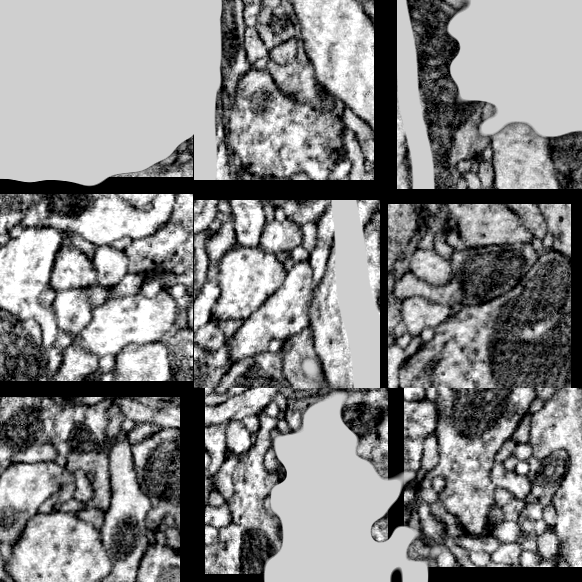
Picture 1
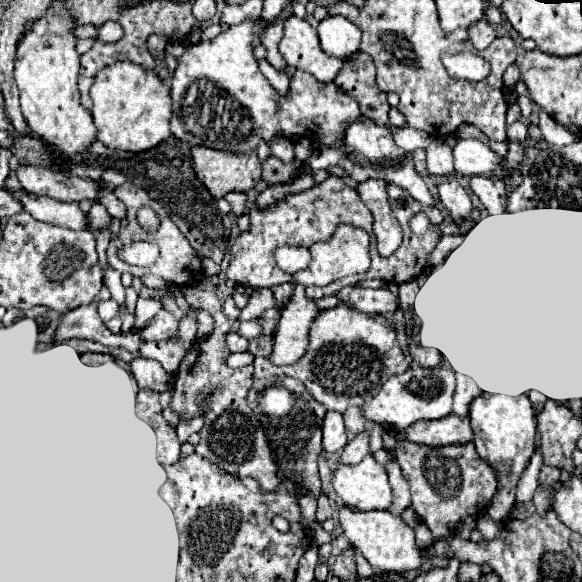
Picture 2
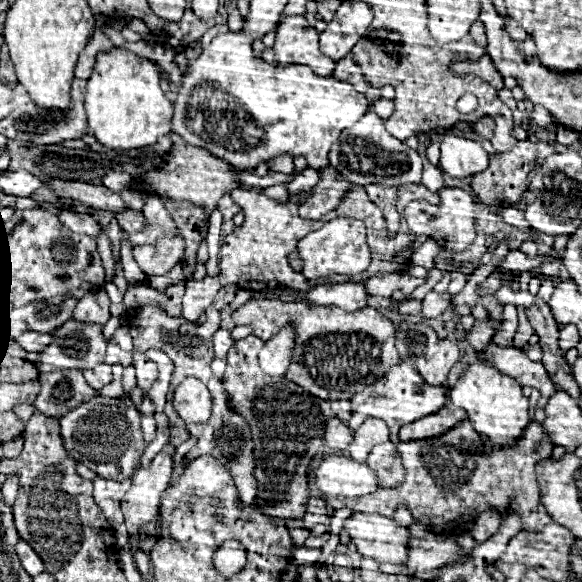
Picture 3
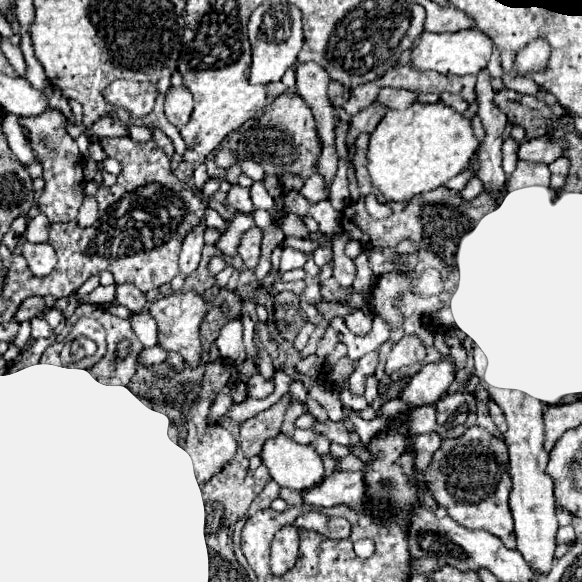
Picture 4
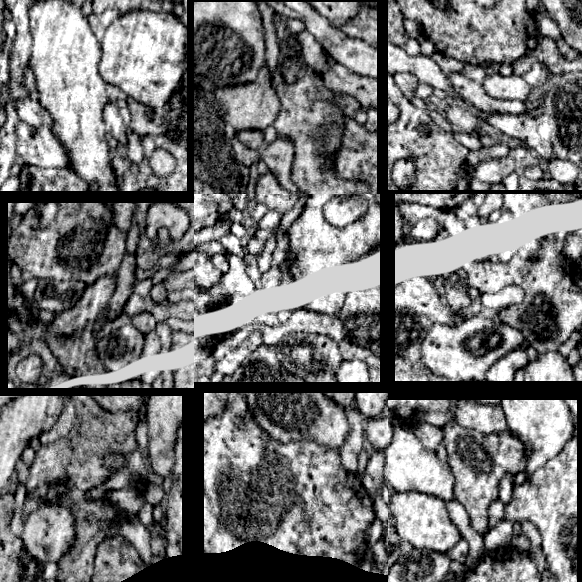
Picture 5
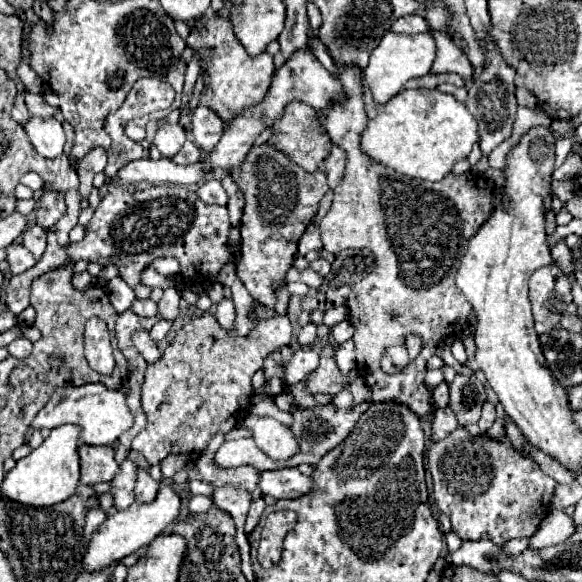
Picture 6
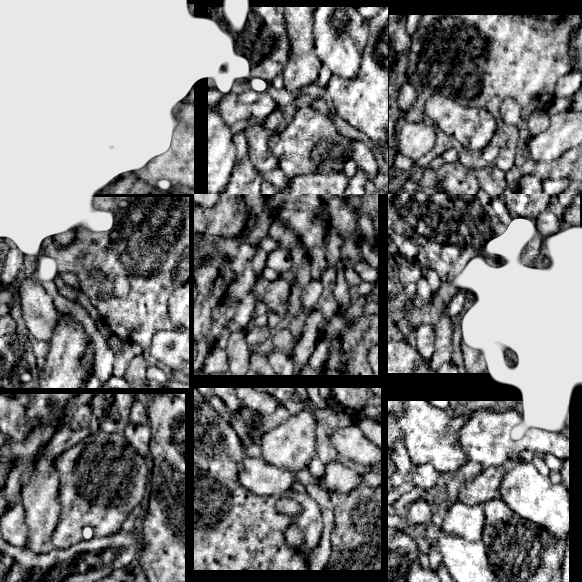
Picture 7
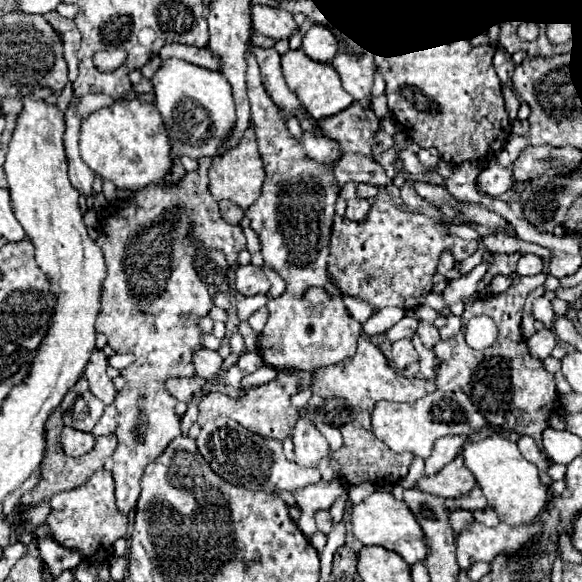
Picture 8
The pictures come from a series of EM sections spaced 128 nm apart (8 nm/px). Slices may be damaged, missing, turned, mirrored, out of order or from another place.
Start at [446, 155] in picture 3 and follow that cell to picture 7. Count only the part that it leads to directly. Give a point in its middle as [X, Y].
[567, 131]

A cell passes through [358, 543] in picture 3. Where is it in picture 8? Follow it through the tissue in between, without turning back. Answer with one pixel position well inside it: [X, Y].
[386, 577]

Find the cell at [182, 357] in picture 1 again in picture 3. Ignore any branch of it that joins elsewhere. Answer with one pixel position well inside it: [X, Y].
[344, 568]

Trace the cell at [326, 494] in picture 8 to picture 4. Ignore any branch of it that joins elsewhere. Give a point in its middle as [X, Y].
[345, 489]

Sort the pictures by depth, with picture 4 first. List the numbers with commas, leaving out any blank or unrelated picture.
4, 7, 6, 1, 8, 5, 2, 3

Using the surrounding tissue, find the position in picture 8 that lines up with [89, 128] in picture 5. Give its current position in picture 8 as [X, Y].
[62, 204]

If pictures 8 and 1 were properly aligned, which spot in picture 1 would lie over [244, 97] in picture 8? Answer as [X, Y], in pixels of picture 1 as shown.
[322, 302]

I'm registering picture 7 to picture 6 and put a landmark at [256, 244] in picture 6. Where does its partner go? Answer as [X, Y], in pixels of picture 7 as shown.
[314, 231]

